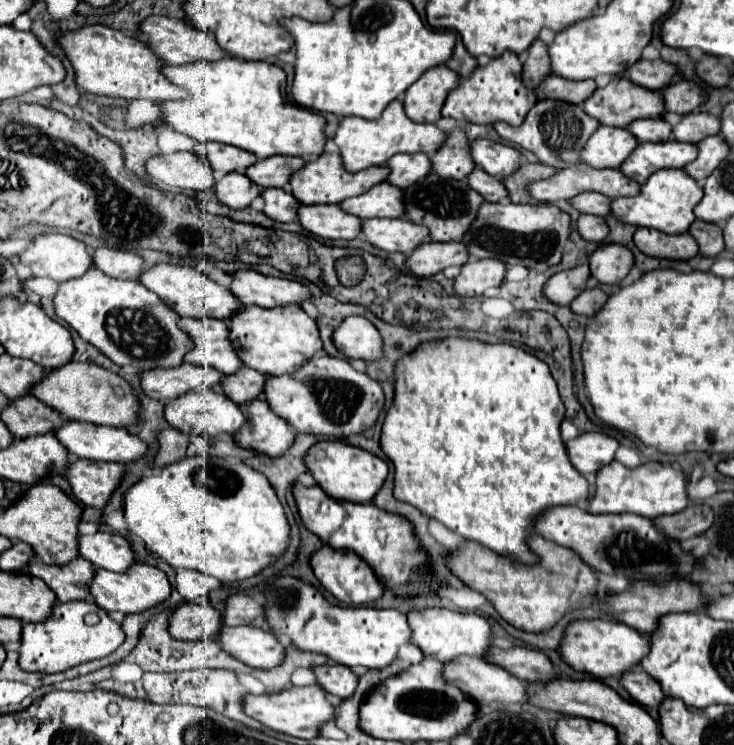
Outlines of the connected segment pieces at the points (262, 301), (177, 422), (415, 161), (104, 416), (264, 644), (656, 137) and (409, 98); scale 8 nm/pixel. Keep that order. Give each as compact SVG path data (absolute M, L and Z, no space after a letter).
M236 270L232 274L230 292L244 306L262 306L276 308L282 304L300 304L310 298L310 292L300 282L288 278L264 276L256 270Z
M210 388L186 392L186 396L178 396L176 400L168 402L164 406L164 418L172 428L176 428L180 432L208 434L208 436L216 436L216 434L222 434L222 432L234 434L244 424L244 414L242 414L240 406L236 406L232 400L228 400L222 392L210 390Z
M396 154L392 160L388 160L388 166L392 170L388 182L402 190L420 182L432 172L432 162L426 154Z
M68 362L64 368L54 368L32 388L32 396L42 400L46 406L54 408L68 420L82 420L92 424L104 424L104 426L128 426L138 416L138 398L132 394L126 380L122 380L118 374L100 368L96 364L84 364L84 362Z
M240 626L240 628L220 628L220 636L216 638L220 648L224 648L230 656L252 668L274 668L284 660L284 646L266 630Z
M636 120L630 124L630 132L638 142L662 142L672 138L672 126L666 120Z
M436 66L424 72L404 94L404 108L412 122L438 122L440 110L448 92L460 84L460 76L446 66Z

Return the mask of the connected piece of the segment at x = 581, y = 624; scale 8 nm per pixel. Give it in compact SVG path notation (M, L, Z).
M596 618L596 620L574 620L566 626L562 642L558 646L562 660L578 672L586 672L594 678L620 676L632 666L636 666L642 656L648 654L648 636L620 624L612 618Z

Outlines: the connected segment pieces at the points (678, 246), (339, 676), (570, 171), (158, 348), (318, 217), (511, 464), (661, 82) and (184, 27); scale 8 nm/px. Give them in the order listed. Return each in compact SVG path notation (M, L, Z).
M638 228L634 234L634 242L640 252L654 258L690 260L698 254L698 244L688 232L674 236L654 228Z
M322 664L322 666L314 666L312 672L316 674L318 686L338 698L348 698L356 690L358 676L348 666Z
M584 162L572 164L564 170L560 170L558 174L554 174L548 180L540 180L530 184L530 194L540 200L540 202L556 202L556 200L570 200L572 196L578 196L580 192L600 192L608 198L622 198L622 196L636 196L640 194L640 184L626 178L620 170L596 170Z
M90 268L76 280L60 282L52 302L56 314L62 320L66 320L86 342L96 346L118 366L134 366L136 370L152 370L156 366L170 368L182 364L184 354L192 348L188 336L178 328L178 314L172 312L154 292L146 290L138 280L116 280L106 276L98 268Z
M338 204L336 206L300 206L298 210L300 224L304 230L324 238L324 240L338 240L338 238L358 238L362 234L362 220L344 212Z
M444 338L444 340L430 340L416 346L410 354L402 356L394 366L394 404L386 412L380 436L380 448L394 464L394 498L406 504L416 506L422 514L436 518L446 528L454 530L466 540L480 542L482 546L490 548L492 552L520 560L524 564L534 564L538 558L528 550L526 538L532 520L542 514L546 508L564 506L564 504L584 504L590 498L590 486L580 476L580 472L570 464L564 442L560 438L560 422L564 420L564 404L560 400L556 382L548 370L548 366L538 360L534 354L524 352L512 344L488 344L476 338Z
M638 60L628 68L626 74L634 84L640 84L650 90L660 90L668 88L668 84L678 74L678 68L664 60Z
M150 16L142 24L142 32L150 38L150 50L164 60L164 64L170 66L180 66L180 64L192 64L196 60L206 60L206 62L216 62L226 58L226 52L216 44L216 38L212 32L204 28L196 28L194 24L188 24L184 20L174 20L166 16Z

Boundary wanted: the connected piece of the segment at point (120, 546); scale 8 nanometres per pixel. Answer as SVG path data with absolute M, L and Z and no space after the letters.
M96 532L88 536L78 536L80 556L92 562L96 568L112 570L112 572L126 572L134 564L134 554L130 544L110 532Z

